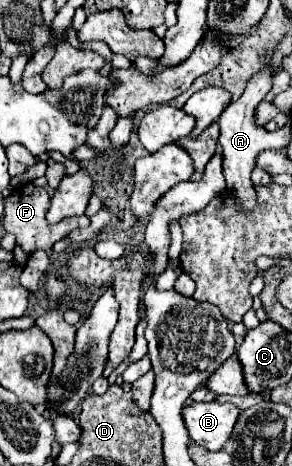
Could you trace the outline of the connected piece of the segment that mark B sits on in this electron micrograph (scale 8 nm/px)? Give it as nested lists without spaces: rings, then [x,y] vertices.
[[[194,402],[184,406],[182,418],[192,442],[206,450],[220,450],[232,434],[232,426],[238,420],[238,408],[220,402]]]

